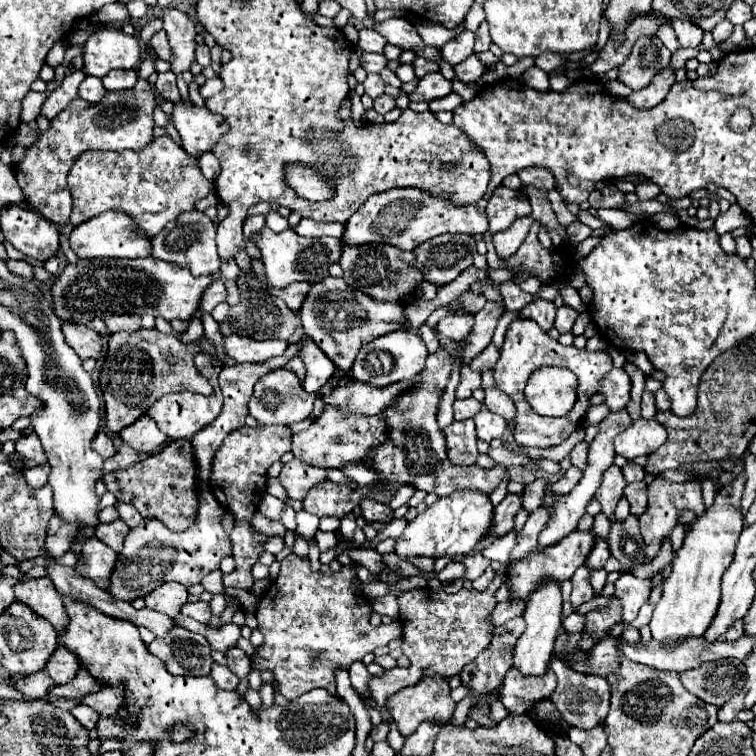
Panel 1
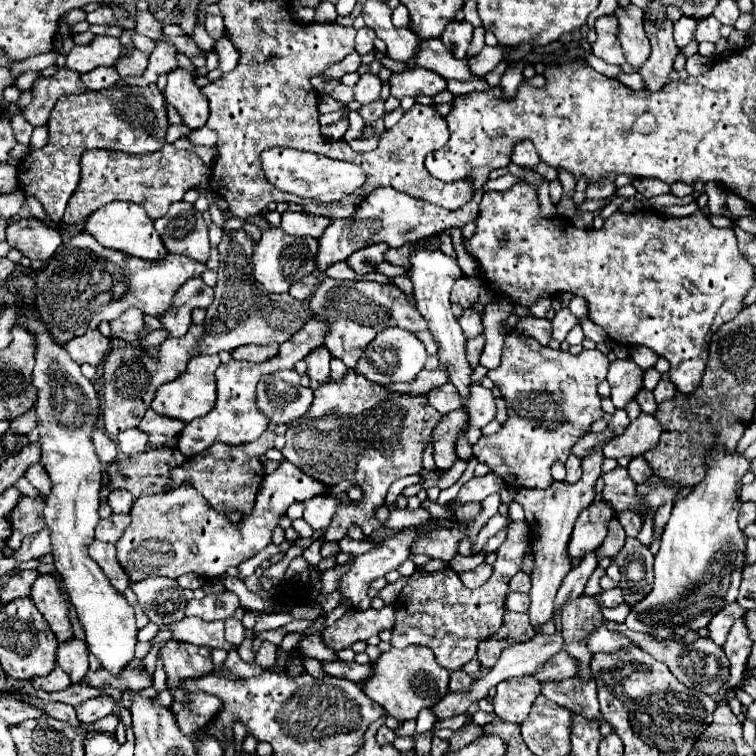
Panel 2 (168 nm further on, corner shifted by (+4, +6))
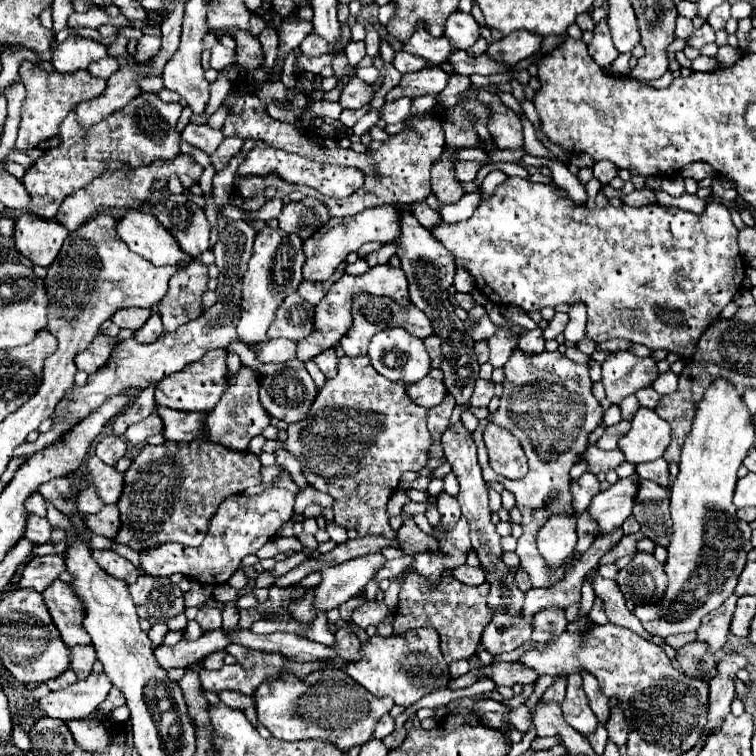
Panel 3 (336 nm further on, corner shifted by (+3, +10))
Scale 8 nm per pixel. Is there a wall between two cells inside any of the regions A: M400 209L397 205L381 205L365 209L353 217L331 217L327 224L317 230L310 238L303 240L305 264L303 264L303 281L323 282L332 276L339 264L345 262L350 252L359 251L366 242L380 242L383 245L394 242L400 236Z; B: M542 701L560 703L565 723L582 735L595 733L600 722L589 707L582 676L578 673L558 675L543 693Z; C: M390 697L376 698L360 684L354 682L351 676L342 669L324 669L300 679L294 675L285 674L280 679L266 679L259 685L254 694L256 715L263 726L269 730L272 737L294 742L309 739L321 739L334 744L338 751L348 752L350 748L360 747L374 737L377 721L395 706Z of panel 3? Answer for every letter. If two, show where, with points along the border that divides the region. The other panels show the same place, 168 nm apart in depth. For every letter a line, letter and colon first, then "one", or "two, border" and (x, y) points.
A: one
B: two, border (567, 676), (565, 694), (560, 703)
C: one

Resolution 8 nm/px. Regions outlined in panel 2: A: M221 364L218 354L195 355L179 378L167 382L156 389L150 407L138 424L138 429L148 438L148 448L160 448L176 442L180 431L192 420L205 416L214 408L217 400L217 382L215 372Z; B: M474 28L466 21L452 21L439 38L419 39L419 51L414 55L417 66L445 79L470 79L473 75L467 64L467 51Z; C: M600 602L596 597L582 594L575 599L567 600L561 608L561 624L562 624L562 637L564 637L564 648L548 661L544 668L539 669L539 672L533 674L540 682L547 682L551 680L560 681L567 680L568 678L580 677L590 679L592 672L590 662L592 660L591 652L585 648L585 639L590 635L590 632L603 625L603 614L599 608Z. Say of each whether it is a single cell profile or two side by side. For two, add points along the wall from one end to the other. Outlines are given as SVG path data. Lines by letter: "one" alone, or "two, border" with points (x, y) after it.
A: two, border (150, 407), (159, 414), (179, 419), (184, 425)
B: two, border (440, 37), (441, 43), (455, 57), (466, 59)
C: two, border (563, 649), (579, 662), (580, 669), (577, 676)

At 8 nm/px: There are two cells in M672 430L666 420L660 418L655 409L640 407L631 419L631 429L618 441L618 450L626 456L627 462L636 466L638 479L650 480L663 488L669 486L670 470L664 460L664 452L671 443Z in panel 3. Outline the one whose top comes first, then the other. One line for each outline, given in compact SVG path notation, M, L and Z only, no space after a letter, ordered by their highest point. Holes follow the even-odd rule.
M640 407L631 419L631 429L618 441L627 462L637 464L662 458L671 443L672 430L655 409Z
M662 457L651 462L637 464L636 477L638 479L650 480L663 488L667 488L670 483L669 471L669 465Z

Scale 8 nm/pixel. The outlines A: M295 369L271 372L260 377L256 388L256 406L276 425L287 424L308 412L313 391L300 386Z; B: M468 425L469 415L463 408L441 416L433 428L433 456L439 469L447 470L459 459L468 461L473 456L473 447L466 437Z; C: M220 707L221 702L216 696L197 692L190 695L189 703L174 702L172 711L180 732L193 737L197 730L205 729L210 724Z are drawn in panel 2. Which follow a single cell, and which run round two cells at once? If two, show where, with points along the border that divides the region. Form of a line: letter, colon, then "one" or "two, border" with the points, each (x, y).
A: one
B: two, border (466, 429), (456, 438), (455, 451), (458, 459)
C: one

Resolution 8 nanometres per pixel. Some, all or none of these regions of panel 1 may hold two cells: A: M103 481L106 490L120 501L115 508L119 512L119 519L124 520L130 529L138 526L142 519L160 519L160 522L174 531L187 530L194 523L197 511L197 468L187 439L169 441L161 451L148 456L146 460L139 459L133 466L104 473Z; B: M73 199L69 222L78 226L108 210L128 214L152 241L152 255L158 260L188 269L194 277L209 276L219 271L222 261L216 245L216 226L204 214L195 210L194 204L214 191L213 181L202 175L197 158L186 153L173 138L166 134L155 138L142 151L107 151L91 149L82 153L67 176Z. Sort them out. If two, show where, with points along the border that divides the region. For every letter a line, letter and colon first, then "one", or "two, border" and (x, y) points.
A: two, border (120, 502), (123, 501), (132, 505), (143, 518)
B: two, border (194, 210), (189, 209), (180, 213), (151, 239)

